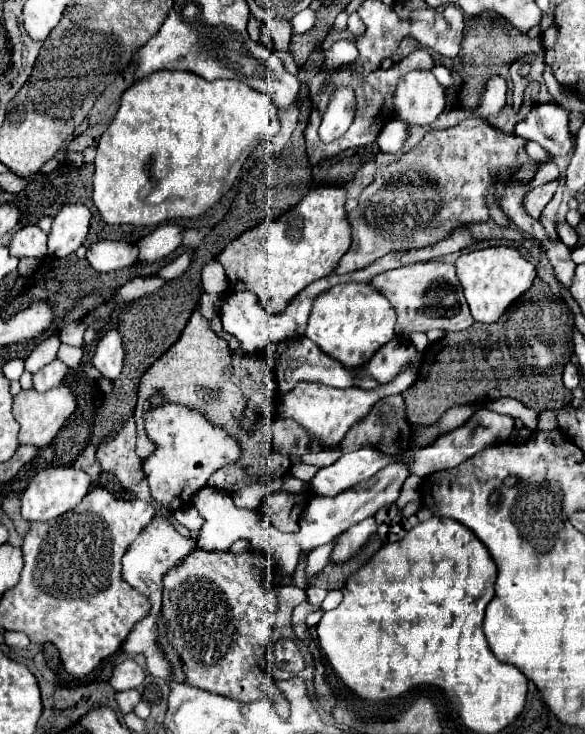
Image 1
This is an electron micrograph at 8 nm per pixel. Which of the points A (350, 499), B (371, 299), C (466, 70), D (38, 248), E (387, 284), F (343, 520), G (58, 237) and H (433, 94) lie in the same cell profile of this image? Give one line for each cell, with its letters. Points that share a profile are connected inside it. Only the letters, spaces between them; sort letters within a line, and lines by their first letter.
A F
B
C
D
E
G
H

